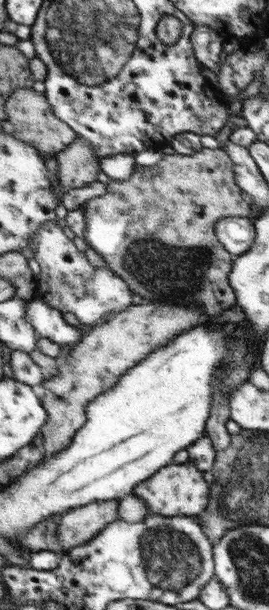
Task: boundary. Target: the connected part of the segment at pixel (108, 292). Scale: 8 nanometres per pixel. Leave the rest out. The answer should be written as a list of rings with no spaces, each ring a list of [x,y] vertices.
[[[50,221],[42,226],[42,230],[32,238],[30,248],[42,267],[36,297],[64,313],[74,313],[83,327],[102,325],[106,316],[117,315],[134,305],[133,290],[125,277],[111,268],[94,266],[86,253],[80,252],[76,246],[73,234],[68,228],[60,226],[58,221]]]

